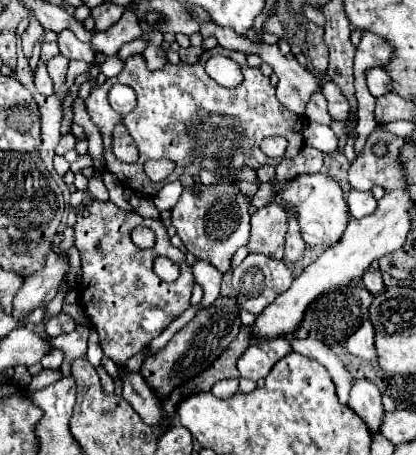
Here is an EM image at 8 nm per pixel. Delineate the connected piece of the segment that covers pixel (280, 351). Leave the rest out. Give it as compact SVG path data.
M275 339L271 343L259 343L249 347L237 361L237 369L241 373L243 379L251 379L255 383L261 383L265 379L265 375L269 375L269 371L273 369L273 365L283 359L285 355L289 355L291 343L289 339Z

